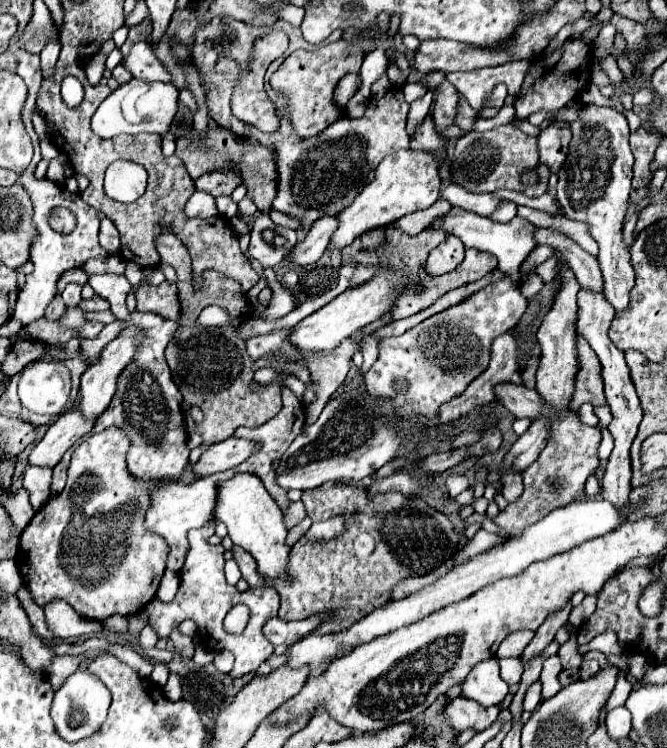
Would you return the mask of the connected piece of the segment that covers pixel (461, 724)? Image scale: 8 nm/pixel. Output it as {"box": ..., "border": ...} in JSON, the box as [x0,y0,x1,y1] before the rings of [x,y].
{"box":[444,698,498,732],"border":[[[454,698],[450,700],[450,704],[444,708],[446,720],[448,724],[456,730],[456,732],[464,732],[468,728],[474,728],[476,732],[486,730],[488,726],[494,724],[494,720],[498,718],[498,706],[480,706],[474,700],[466,700],[466,698]]]}

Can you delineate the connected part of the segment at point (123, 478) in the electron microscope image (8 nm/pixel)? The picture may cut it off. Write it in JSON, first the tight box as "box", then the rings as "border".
{"box":[16,426,168,620],"border":[[[110,426],[84,440],[72,454],[66,488],[58,496],[50,498],[20,534],[16,564],[38,606],[46,606],[48,602],[62,598],[80,616],[102,620],[112,614],[136,614],[142,610],[140,606],[146,606],[156,596],[158,584],[166,570],[168,546],[162,538],[146,534],[142,518],[146,514],[146,506],[150,506],[150,490],[156,490],[162,482],[142,486],[130,478],[126,470],[128,448],[130,438],[118,426]]]}

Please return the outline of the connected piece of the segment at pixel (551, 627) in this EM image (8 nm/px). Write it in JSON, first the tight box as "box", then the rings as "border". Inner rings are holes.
{"box":[522,602,572,660],"border":[[[568,602],[564,608],[556,610],[554,614],[550,614],[550,616],[542,622],[542,626],[534,632],[532,642],[526,646],[526,650],[524,650],[524,654],[522,654],[522,660],[530,660],[530,658],[538,656],[538,654],[540,654],[540,652],[554,640],[556,630],[568,622],[568,614],[570,614],[570,610],[572,610],[572,604]]]}

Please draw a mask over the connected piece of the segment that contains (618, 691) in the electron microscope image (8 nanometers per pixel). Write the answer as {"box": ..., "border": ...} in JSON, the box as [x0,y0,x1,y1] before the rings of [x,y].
{"box":[606,671,636,713],"border":[[[620,671],[615,687],[607,700],[606,713],[618,706],[623,706],[635,687],[636,685],[625,677],[625,672]]]}

